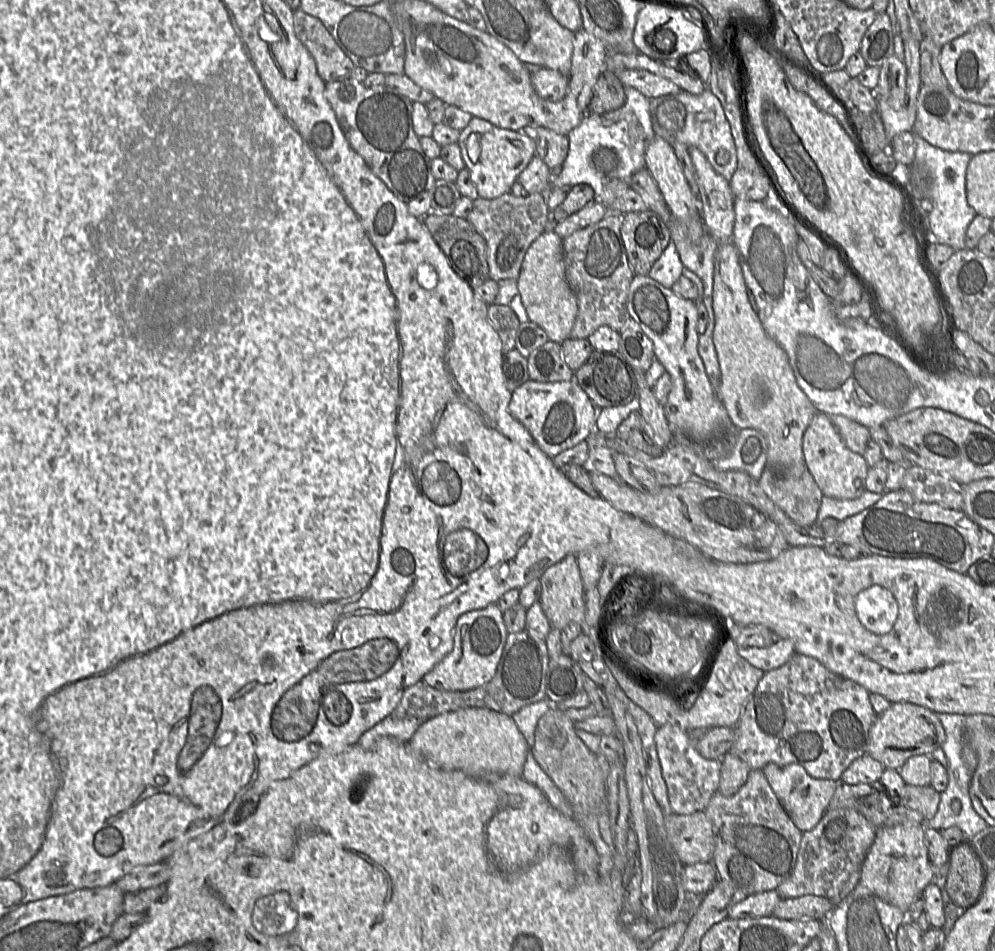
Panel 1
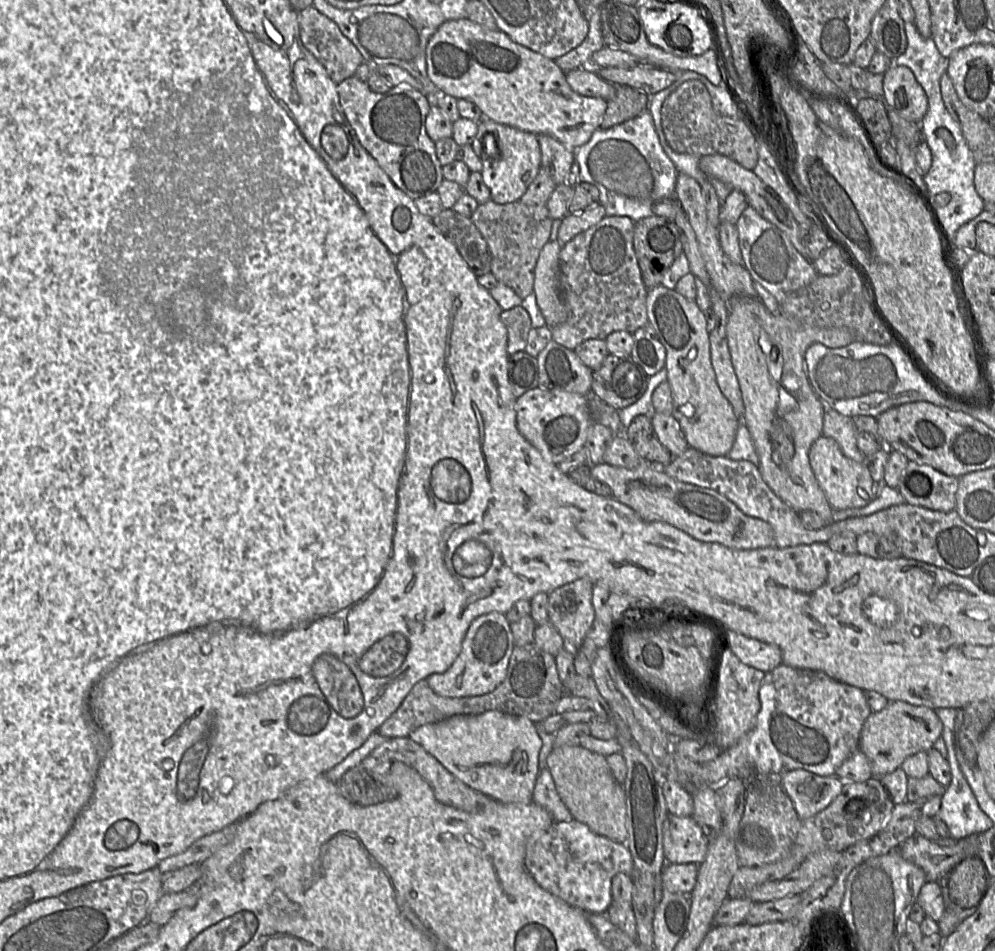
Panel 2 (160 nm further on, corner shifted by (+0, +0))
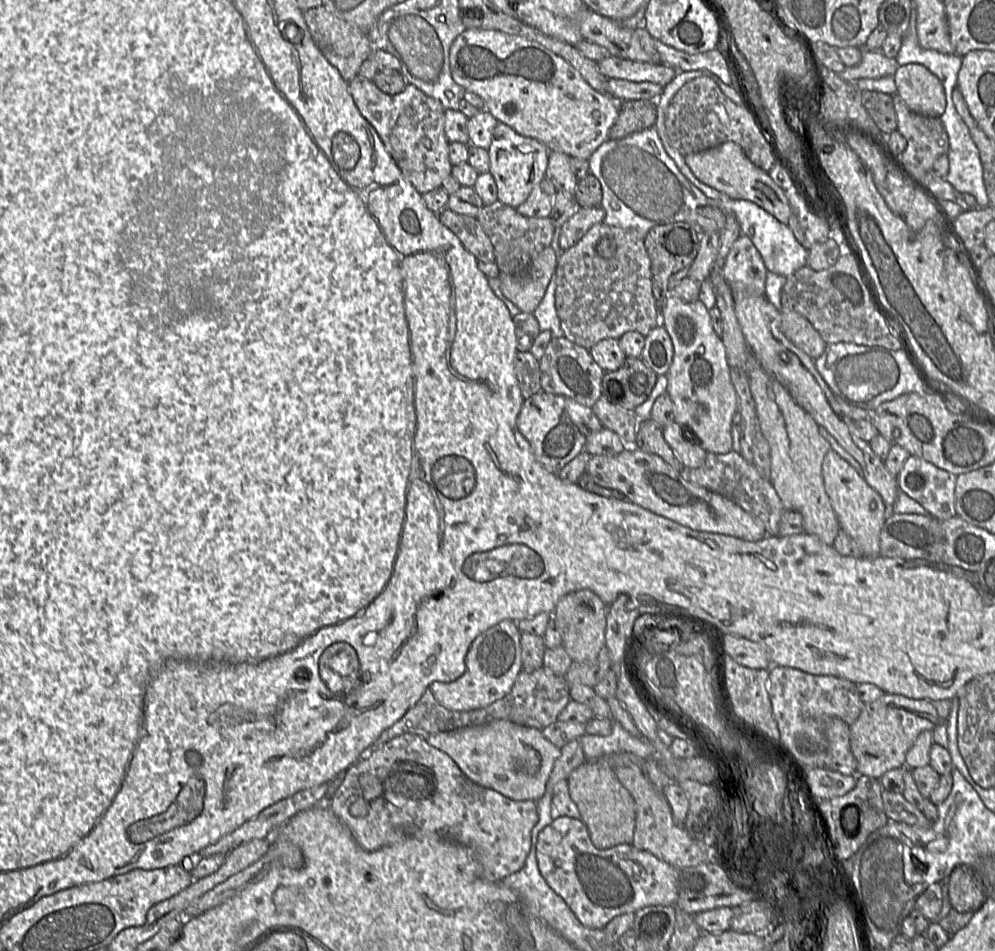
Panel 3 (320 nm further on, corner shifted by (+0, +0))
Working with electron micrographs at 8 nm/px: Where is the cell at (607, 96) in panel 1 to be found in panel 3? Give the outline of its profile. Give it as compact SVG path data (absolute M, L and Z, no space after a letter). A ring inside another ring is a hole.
M628 100L619 103L618 117L609 131L609 139L621 139L655 126L657 100Z

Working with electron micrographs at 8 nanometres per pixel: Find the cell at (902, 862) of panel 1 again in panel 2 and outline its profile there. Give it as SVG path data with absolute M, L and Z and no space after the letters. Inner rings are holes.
M916 834L899 847L899 852L905 860L924 871L927 882L937 882L962 860L977 855L979 835L969 835L951 846L940 846Z

